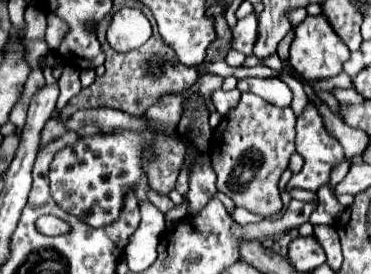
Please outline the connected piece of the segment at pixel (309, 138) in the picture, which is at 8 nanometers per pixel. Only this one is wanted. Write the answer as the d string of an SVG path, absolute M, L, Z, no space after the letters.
M309 103L309 105L305 107L303 115L297 119L297 139L295 139L295 145L297 145L297 153L303 155L305 165L303 165L303 169L301 169L297 175L293 175L293 177L289 179L289 183L287 183L285 189L291 191L291 189L299 187L299 189L309 189L309 191L319 191L319 187L329 181L331 169L343 159L343 149L341 149L341 145L337 143L337 139L333 139L333 137L325 131L323 119L321 119L321 115L317 113L317 109L315 109L313 103Z

